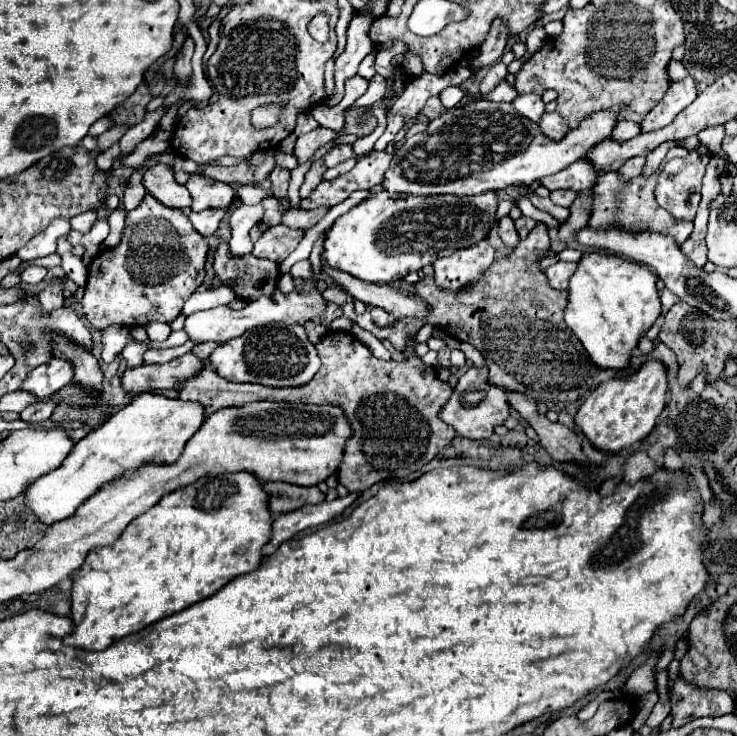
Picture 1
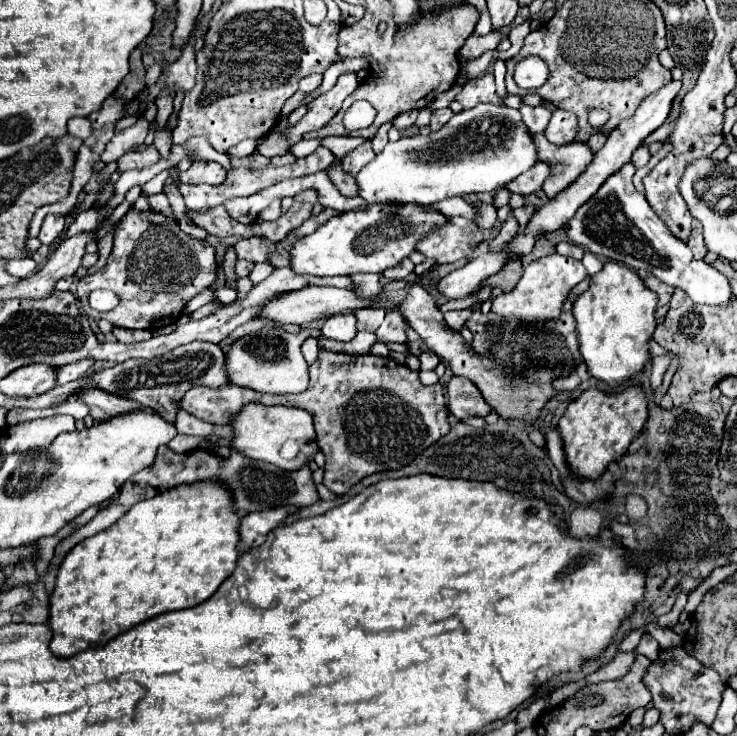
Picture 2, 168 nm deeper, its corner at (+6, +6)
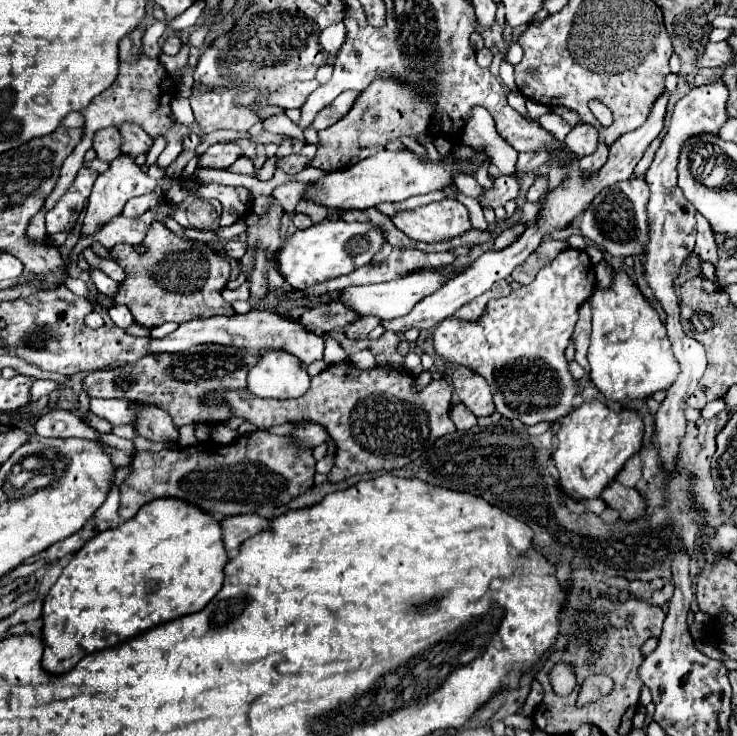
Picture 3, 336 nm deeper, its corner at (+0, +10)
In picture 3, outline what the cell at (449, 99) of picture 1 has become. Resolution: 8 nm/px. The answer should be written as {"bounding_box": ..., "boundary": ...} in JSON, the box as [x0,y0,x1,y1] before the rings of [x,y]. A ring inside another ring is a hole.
{"bounding_box":[462,108,518,176],"boundary":[[[476,108],[472,112],[472,116],[464,128],[462,140],[464,140],[464,144],[472,146],[474,150],[488,154],[492,164],[500,170],[500,174],[504,174],[504,176],[516,174],[518,152],[498,136],[498,132],[494,128],[494,120],[484,108]]]}

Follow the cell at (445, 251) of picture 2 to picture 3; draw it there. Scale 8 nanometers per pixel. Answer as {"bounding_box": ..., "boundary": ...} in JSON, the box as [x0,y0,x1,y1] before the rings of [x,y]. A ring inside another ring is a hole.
{"bounding_box":[390,198,470,242],"boundary":[[[454,198],[430,202],[414,210],[402,210],[390,216],[392,224],[412,240],[438,242],[470,230],[468,210]]]}

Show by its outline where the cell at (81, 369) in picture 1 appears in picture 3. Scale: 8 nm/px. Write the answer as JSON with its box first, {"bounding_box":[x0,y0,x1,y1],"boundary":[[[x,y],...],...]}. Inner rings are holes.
{"bounding_box":[136,406,178,442],"boundary":[[[136,406],[136,432],[152,442],[178,442],[178,428],[168,412],[154,406]]]}

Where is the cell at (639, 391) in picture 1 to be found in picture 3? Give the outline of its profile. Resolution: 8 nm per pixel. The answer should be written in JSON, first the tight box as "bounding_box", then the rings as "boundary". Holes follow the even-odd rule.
{"bounding_box":[554,400,644,500],"boundary":[[[592,400],[576,408],[570,416],[560,422],[556,434],[554,462],[560,474],[558,488],[564,496],[574,500],[598,498],[600,492],[616,478],[626,460],[640,452],[644,436],[642,418],[632,410],[614,412],[600,400]]]}

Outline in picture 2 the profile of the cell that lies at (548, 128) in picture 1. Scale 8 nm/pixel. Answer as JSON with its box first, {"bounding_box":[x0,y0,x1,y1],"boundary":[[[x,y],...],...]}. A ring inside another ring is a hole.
{"bounding_box":[544,110,578,144],"boundary":[[[554,110],[544,136],[552,144],[568,144],[568,140],[574,140],[576,130],[578,130],[578,122],[576,122],[576,116],[572,112]]]}

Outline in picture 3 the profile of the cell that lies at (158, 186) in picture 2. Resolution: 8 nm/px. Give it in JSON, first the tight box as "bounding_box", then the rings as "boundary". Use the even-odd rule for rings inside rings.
{"bounding_box":[200,142,244,168],"boundary":[[[218,142],[212,144],[202,156],[200,156],[200,166],[208,168],[226,168],[234,164],[234,160],[242,158],[244,152],[236,142]]]}

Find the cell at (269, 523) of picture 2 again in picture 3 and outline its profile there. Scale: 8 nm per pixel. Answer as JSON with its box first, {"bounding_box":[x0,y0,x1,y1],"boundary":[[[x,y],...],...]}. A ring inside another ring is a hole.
{"bounding_box":[220,514,270,552],"boundary":[[[250,514],[250,516],[228,516],[226,520],[220,522],[222,524],[222,542],[226,552],[234,552],[242,540],[254,536],[254,532],[260,532],[262,528],[266,528],[266,524],[270,524],[270,520]]]}

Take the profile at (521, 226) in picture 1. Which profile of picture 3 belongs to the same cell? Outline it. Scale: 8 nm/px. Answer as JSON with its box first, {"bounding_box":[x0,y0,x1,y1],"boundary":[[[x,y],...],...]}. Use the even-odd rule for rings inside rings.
{"bounding_box":[528,174,548,202],"boundary":[[[538,174],[536,180],[534,180],[534,184],[532,184],[530,190],[528,190],[528,200],[530,200],[530,202],[536,202],[536,200],[546,192],[546,188],[548,188],[548,176]]]}

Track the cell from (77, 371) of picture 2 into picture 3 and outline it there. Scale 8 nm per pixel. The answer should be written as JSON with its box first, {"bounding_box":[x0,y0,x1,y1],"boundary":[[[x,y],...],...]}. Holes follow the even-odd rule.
{"bounding_box":[30,380,56,400],"boundary":[[[34,380],[32,388],[30,388],[30,400],[38,400],[44,394],[50,394],[56,390],[56,382],[54,380]]]}

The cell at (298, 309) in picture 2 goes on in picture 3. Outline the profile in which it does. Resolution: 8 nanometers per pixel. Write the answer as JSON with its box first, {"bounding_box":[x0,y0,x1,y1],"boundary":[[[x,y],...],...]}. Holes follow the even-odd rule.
{"bounding_box":[342,272,448,320],"boundary":[[[414,272],[414,274],[408,274],[404,278],[396,278],[396,280],[390,280],[390,282],[382,282],[382,284],[368,284],[368,286],[350,286],[342,296],[342,304],[346,304],[348,308],[356,310],[358,314],[366,316],[376,316],[376,318],[382,318],[382,320],[392,320],[392,318],[398,318],[398,316],[406,316],[406,312],[410,312],[422,298],[434,294],[438,288],[442,288],[442,284],[448,282],[448,274],[442,274],[442,272]]]}

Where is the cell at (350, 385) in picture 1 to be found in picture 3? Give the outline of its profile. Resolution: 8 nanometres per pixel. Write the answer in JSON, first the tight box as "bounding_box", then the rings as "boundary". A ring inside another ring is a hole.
{"bounding_box":[210,362,456,482],"boundary":[[[342,362],[314,376],[308,392],[300,398],[292,398],[292,400],[258,398],[250,390],[244,388],[244,390],[214,394],[210,396],[210,402],[226,400],[230,408],[234,408],[234,416],[242,416],[258,428],[272,428],[272,426],[294,422],[294,420],[296,422],[312,420],[316,424],[322,424],[336,444],[336,464],[330,470],[328,480],[342,482],[356,474],[368,474],[368,472],[378,472],[378,470],[384,470],[384,472],[398,470],[414,462],[418,456],[422,456],[440,436],[446,436],[456,430],[448,416],[450,404],[452,404],[452,386],[446,380],[434,380],[426,386],[426,390],[414,392],[412,384],[414,384],[414,378],[404,370],[392,370],[388,366],[376,366],[372,370],[358,370],[350,362]]]}

